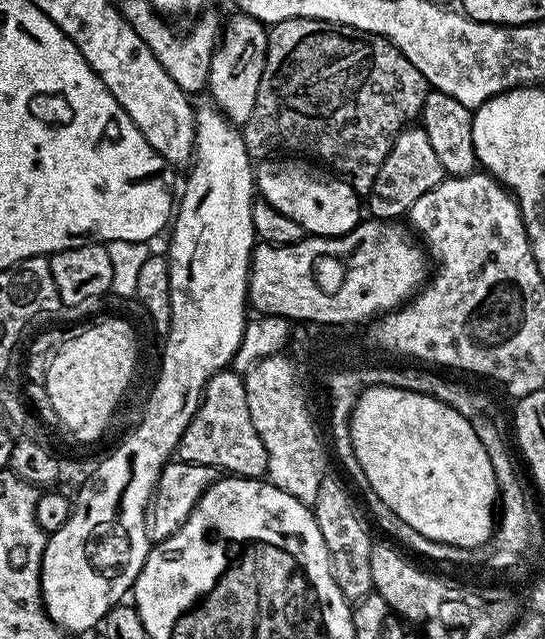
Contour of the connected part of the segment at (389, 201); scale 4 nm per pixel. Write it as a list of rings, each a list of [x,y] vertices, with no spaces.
[[[411,125],[400,131],[365,199],[366,210],[368,207],[374,218],[395,221],[406,216],[411,210],[413,201],[417,201],[417,197],[429,193],[429,189],[433,189],[443,180],[445,177],[443,166],[441,161],[435,163],[437,153],[433,150],[433,145],[427,147],[428,142],[429,137],[422,126]]]

